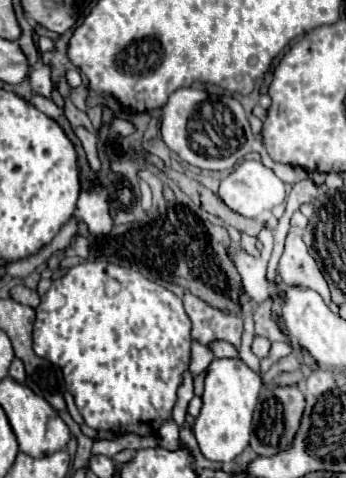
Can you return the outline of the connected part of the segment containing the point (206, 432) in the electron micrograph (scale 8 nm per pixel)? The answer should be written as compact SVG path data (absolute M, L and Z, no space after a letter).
M239 357L213 359L205 371L203 407L193 425L201 453L211 461L233 461L247 445L251 431L251 415L261 391L261 377L251 371Z

